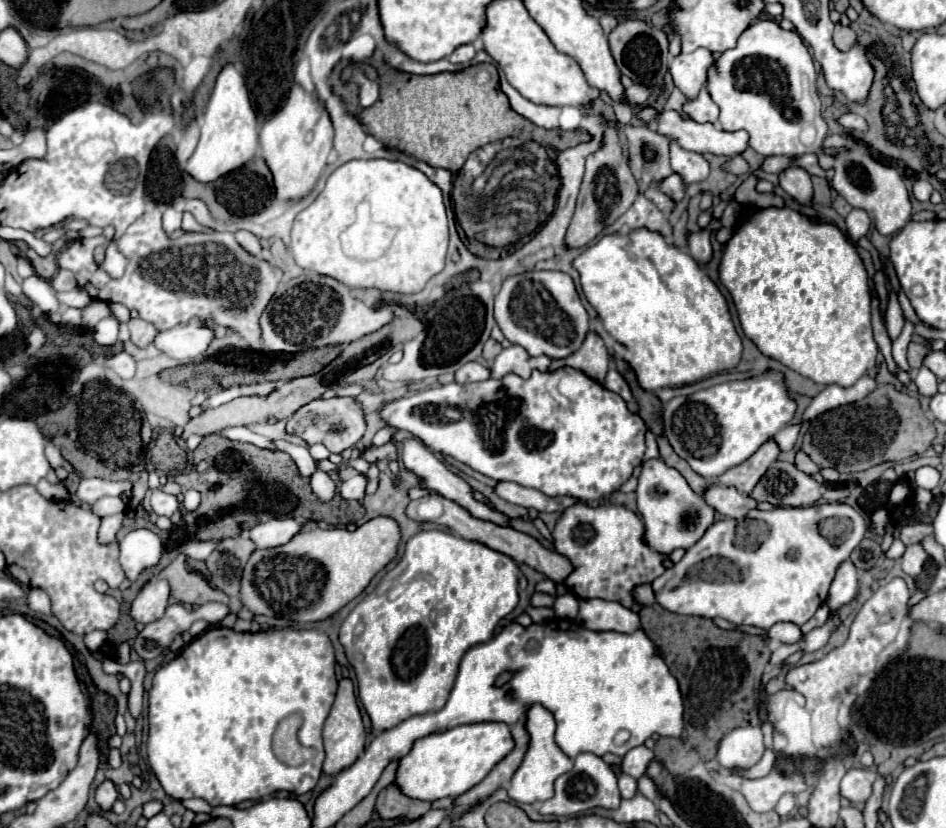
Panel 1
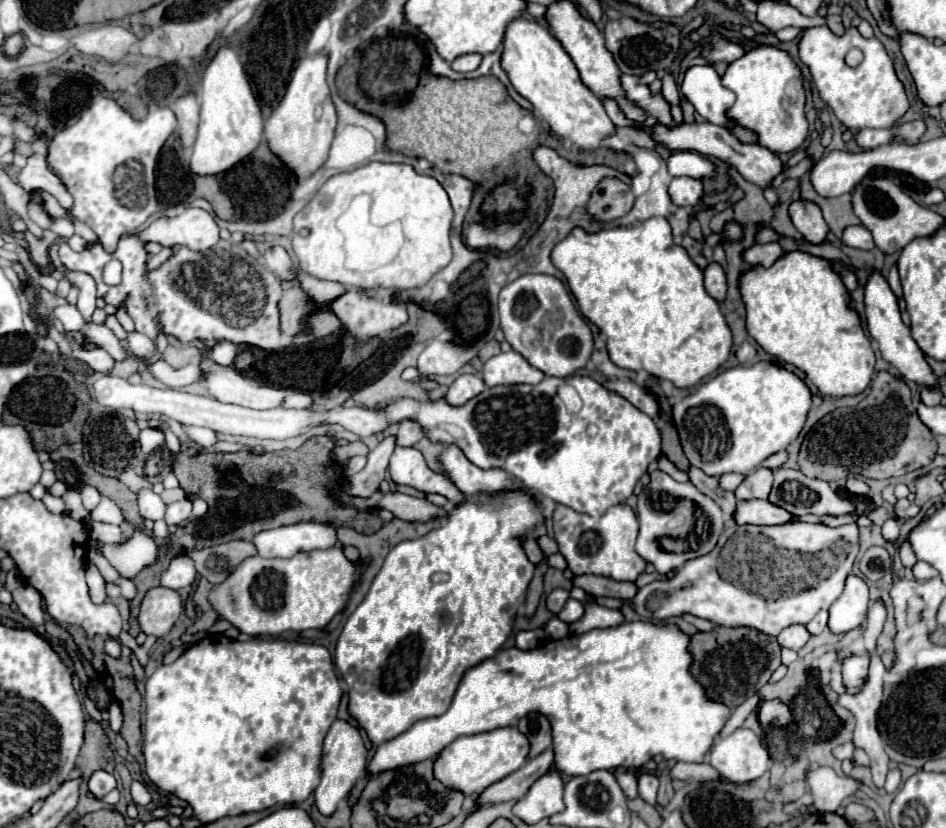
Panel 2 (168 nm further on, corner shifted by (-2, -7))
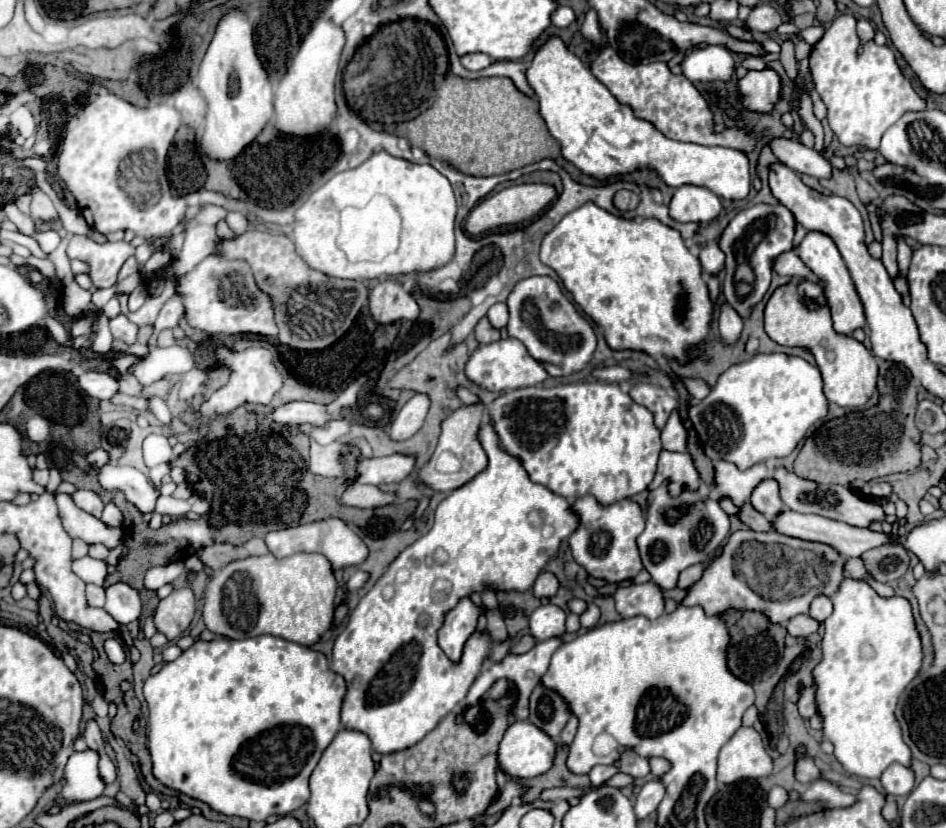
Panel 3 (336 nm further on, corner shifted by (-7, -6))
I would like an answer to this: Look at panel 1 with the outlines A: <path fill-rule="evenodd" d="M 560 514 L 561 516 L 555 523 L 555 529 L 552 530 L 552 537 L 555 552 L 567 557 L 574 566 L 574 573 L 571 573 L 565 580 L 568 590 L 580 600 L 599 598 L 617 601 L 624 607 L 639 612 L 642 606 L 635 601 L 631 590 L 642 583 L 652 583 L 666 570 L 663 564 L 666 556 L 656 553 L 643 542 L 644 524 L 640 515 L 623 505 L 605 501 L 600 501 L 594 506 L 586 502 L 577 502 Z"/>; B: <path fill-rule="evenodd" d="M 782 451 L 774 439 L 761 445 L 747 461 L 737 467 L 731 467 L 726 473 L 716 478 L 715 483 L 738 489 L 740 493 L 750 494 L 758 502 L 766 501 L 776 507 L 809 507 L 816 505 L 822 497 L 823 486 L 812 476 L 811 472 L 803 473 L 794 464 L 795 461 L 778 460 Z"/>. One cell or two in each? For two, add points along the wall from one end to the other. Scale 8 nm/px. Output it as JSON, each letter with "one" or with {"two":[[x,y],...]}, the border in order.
{"A":"one","B":{"two":[[777,460],[766,469],[750,493]]}}

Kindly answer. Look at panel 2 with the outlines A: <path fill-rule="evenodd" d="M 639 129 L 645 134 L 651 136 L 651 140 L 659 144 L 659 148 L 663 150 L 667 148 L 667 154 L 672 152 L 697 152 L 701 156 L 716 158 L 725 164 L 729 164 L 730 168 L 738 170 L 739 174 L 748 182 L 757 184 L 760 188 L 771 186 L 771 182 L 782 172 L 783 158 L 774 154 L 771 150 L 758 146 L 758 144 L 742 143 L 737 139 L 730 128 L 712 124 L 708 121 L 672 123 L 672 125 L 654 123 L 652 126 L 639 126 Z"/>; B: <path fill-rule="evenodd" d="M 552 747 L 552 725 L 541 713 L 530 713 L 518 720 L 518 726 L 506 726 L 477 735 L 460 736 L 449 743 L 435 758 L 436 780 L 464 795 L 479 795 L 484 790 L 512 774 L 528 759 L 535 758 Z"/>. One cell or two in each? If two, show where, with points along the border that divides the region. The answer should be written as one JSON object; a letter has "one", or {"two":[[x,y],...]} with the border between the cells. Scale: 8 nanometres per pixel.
{"A":"one","B":{"two":[[515,727],[528,742],[527,759]]}}

